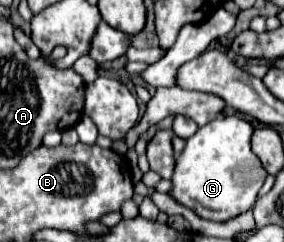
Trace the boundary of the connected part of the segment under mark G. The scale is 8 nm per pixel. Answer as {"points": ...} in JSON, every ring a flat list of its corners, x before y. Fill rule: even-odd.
{"points":[[238,114,220,116,202,126,186,140,186,148,176,160,170,194,200,218,214,222,224,222,246,212,256,202,256,194,266,180,266,170,250,146,252,134,252,122]]}

